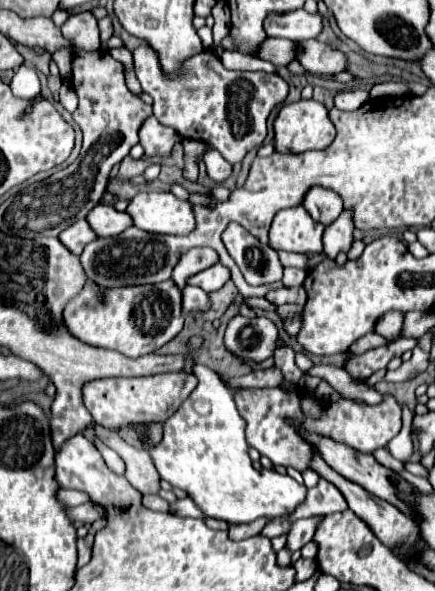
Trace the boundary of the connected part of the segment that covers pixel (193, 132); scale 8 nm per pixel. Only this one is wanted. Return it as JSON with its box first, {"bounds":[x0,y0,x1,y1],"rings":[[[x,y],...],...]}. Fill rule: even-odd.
{"bounds":[134,44,288,164],"rings":[[[150,44],[138,46],[134,52],[136,78],[146,94],[154,100],[154,116],[160,124],[174,128],[180,136],[200,140],[218,150],[230,164],[240,164],[244,156],[260,148],[266,138],[266,120],[276,104],[286,100],[288,84],[278,74],[226,70],[220,58],[204,48],[188,58],[180,68],[186,70],[182,82],[174,74],[164,72],[158,52]]]}

